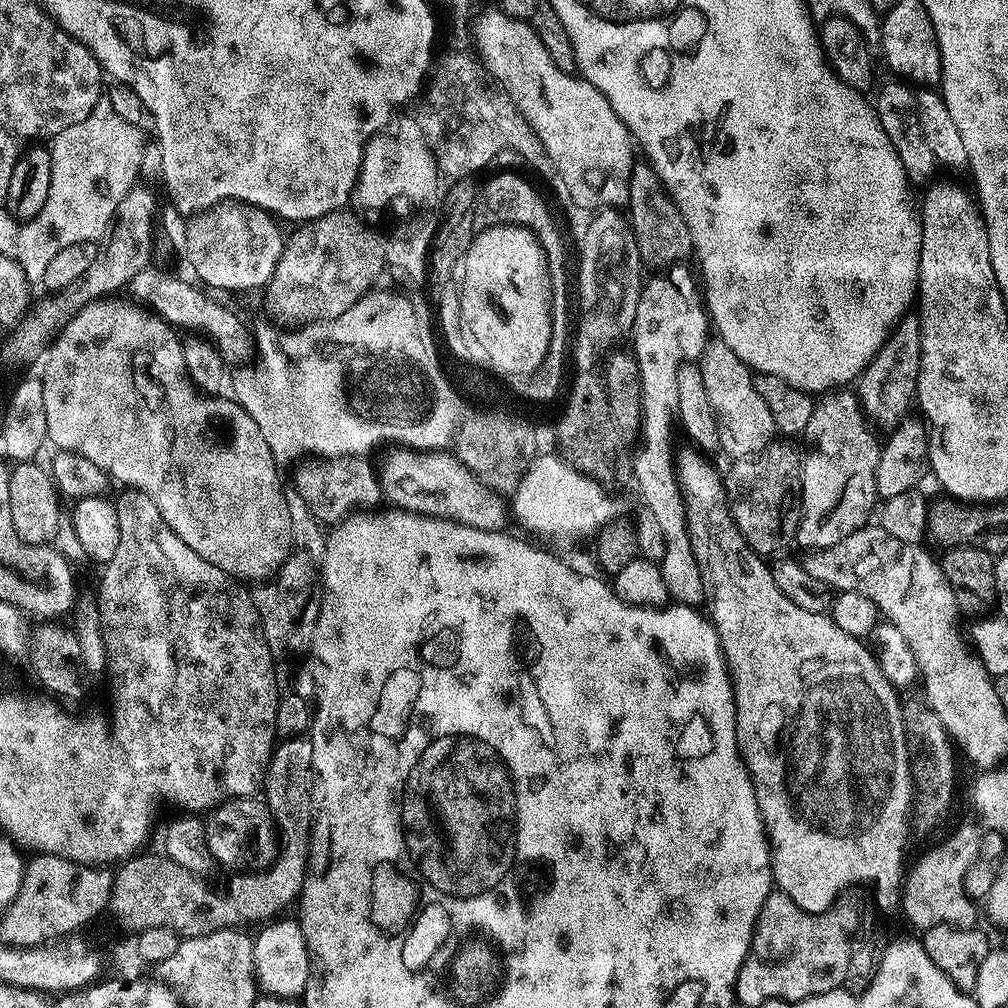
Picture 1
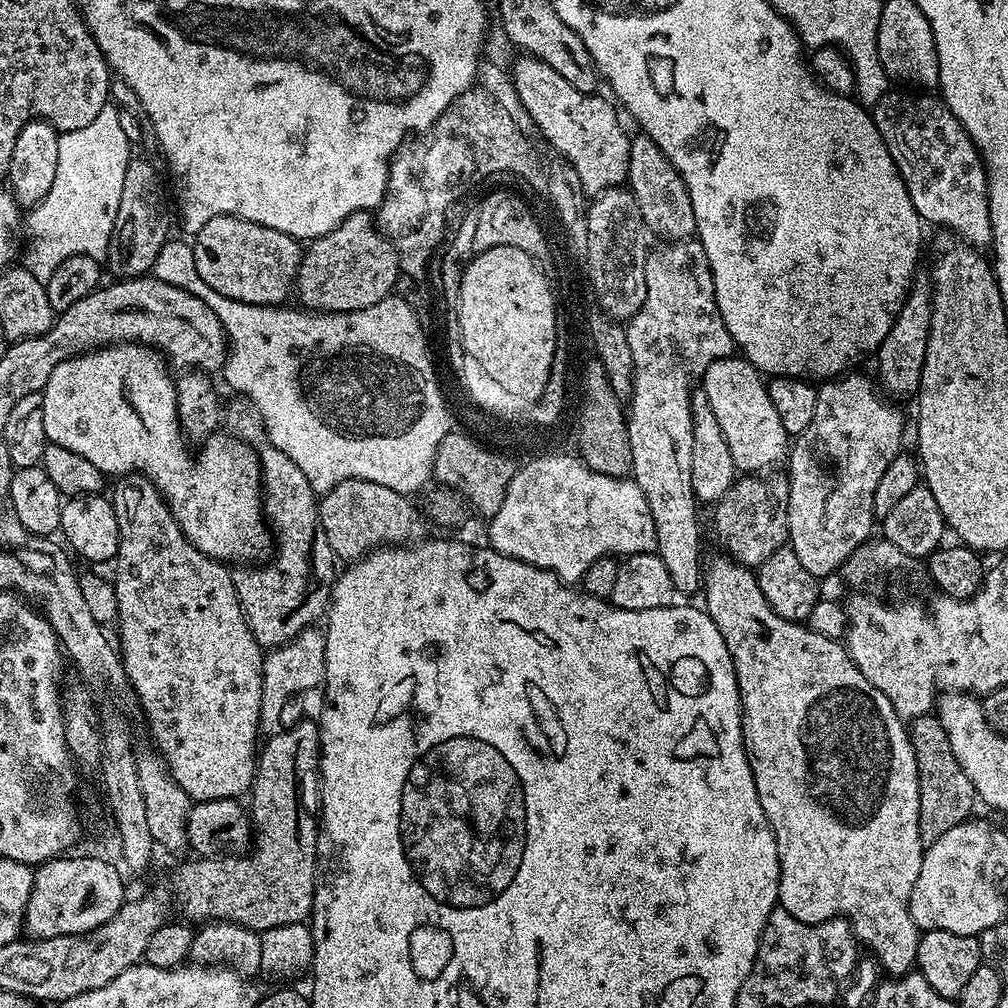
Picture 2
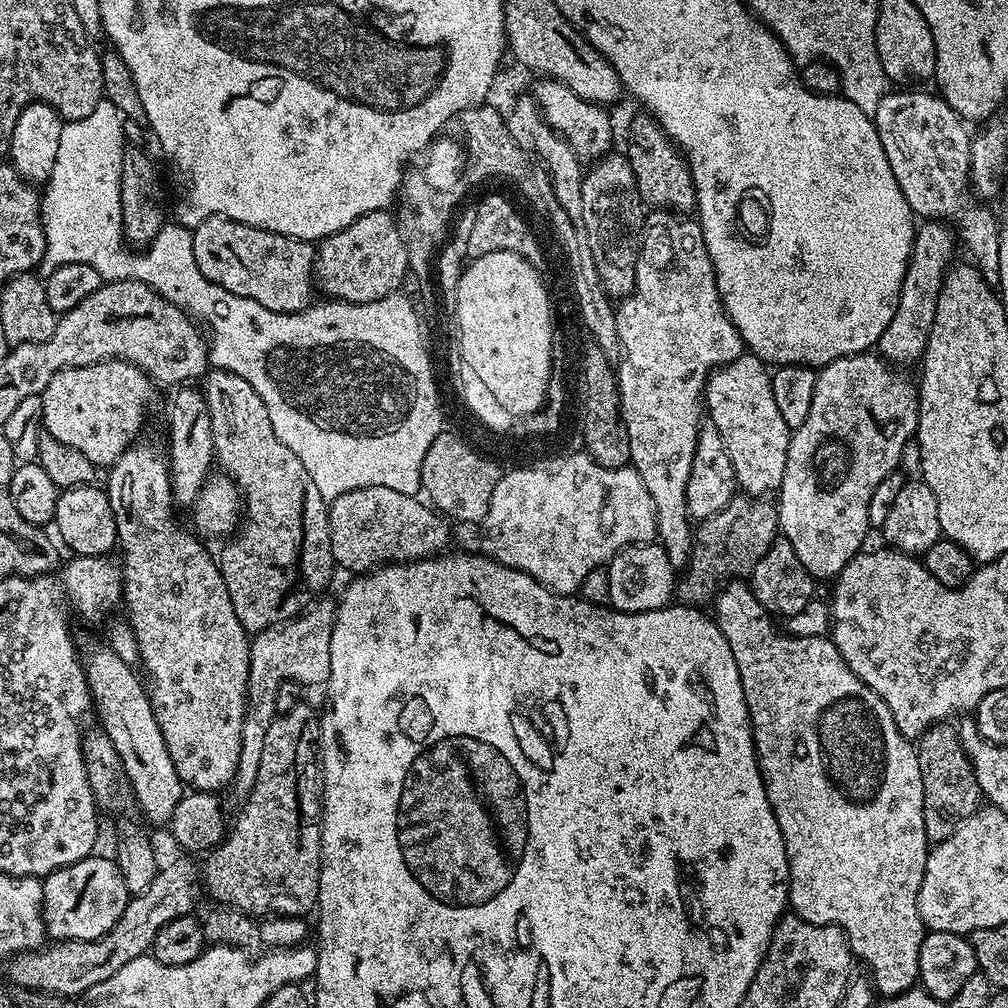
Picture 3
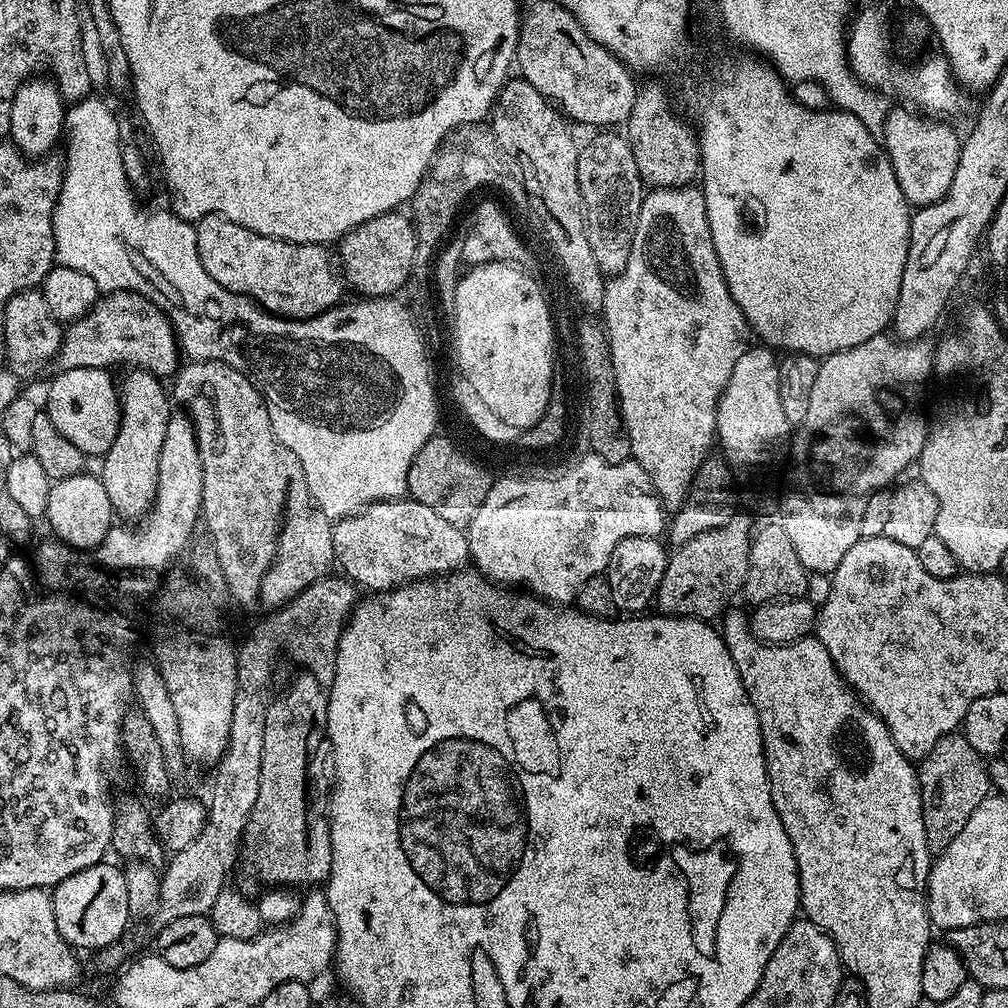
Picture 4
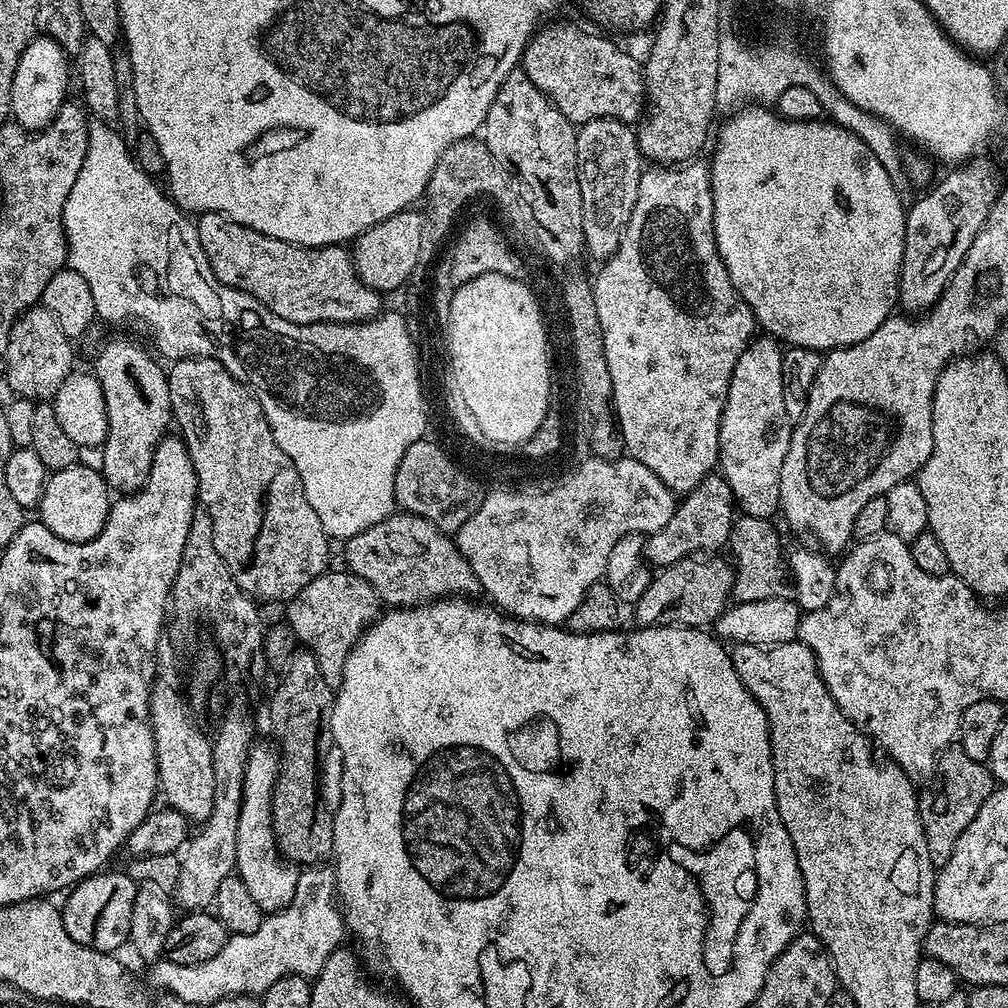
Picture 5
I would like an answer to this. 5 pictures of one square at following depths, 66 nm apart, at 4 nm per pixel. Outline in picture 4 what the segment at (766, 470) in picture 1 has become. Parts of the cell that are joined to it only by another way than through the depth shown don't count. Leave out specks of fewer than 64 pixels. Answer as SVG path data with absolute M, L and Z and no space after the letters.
M737 514L726 526L698 534L690 542L679 545L669 555L666 574L656 591L655 607L665 616L685 616L691 620L716 619L743 589L750 570L750 546L754 523L748 516Z

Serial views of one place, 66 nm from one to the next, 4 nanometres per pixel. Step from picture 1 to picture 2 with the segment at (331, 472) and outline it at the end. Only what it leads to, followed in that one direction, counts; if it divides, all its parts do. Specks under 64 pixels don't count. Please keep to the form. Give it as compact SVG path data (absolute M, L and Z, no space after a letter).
M350 479L338 482L330 491L319 497L320 521L322 530L326 530L326 538L332 547L333 557L344 559L344 562L355 562L368 555L369 552L381 546L404 546L416 542L425 535L424 524L426 516L407 500L403 491L386 486L384 483L375 484L369 480Z

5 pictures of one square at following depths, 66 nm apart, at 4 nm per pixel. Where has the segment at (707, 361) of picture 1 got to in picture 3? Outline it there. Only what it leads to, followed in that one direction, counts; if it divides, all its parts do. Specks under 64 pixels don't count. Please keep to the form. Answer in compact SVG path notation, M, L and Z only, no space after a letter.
M751 354L734 358L734 362L723 364L708 377L704 399L707 419L718 426L718 434L722 434L726 450L730 450L737 485L757 498L775 493L786 470L790 430L774 402L769 365Z

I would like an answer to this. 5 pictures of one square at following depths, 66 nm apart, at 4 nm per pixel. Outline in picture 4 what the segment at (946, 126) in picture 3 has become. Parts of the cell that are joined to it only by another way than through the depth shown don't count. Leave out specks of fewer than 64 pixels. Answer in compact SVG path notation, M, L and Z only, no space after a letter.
M891 107L884 119L882 146L891 160L898 186L911 207L924 207L940 201L954 180L960 157L961 137L941 119L918 113L909 107Z

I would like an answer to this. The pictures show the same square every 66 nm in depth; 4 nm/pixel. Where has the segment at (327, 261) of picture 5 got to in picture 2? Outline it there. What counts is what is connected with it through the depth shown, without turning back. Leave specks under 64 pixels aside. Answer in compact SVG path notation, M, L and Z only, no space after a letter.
M215 216L195 232L191 246L202 282L218 290L218 294L226 294L226 298L280 306L288 295L293 295L302 255L301 241L294 236L237 216Z

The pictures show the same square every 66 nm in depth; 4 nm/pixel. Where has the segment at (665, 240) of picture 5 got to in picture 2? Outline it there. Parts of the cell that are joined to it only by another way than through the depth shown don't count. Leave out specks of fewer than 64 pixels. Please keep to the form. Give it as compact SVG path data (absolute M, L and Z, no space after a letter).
M687 238L661 243L661 248L653 247L646 258L646 302L627 321L626 335L630 342L630 354L634 357L634 376L632 378L632 394L626 404L628 417L628 437L630 438L630 458L632 459L631 479L635 480L642 494L646 494L646 502L650 506L650 514L654 518L654 534L656 535L656 552L666 562L666 570L670 570L670 578L674 582L677 593L699 593L702 588L702 560L700 564L700 516L696 513L698 501L692 485L692 471L690 461L694 450L694 430L692 429L692 415L690 414L690 398L694 382L703 377L706 366L722 356L733 355L734 345L730 330L726 330L726 322L722 322L722 314L718 310L718 302L714 294L714 278L710 270L710 262L706 258L706 250L702 250L702 242L698 238Z

